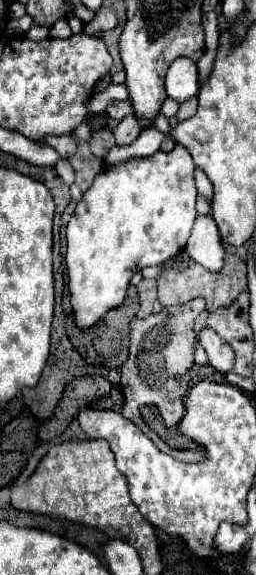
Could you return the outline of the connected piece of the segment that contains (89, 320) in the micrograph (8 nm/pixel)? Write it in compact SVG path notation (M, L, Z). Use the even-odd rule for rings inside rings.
M176 144L172 152L156 152L150 158L132 158L114 168L102 170L94 184L84 192L82 202L78 202L74 218L66 226L66 270L70 304L74 310L74 322L78 328L86 330L96 324L108 310L120 306L126 298L128 280L134 272L164 264L168 258L184 250L192 224L196 218L196 186L194 186L194 160L190 152Z

